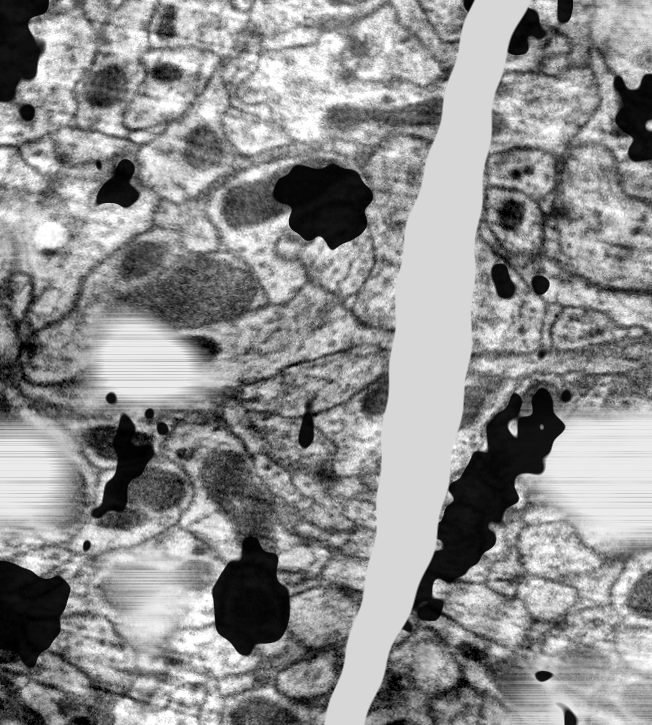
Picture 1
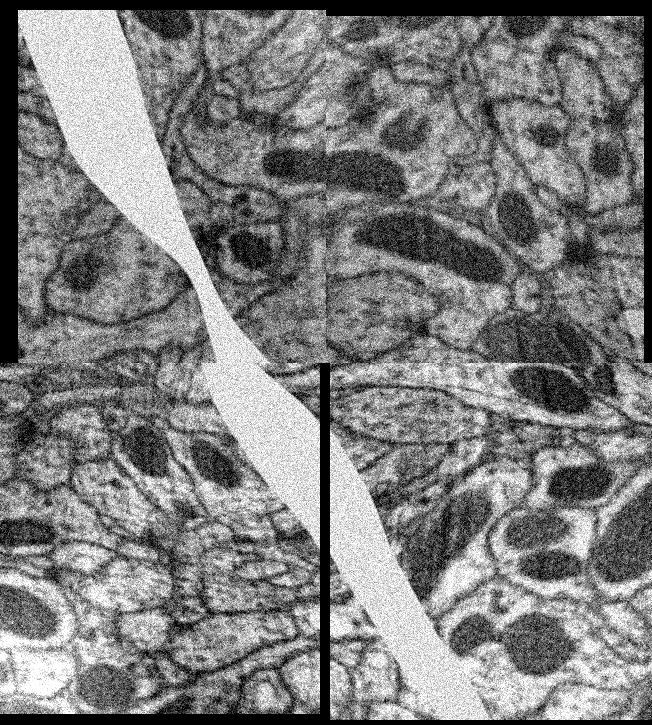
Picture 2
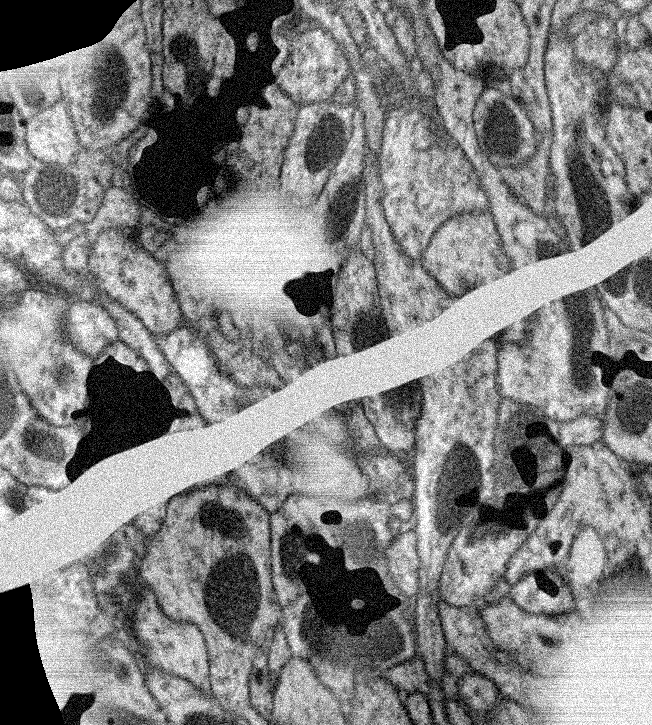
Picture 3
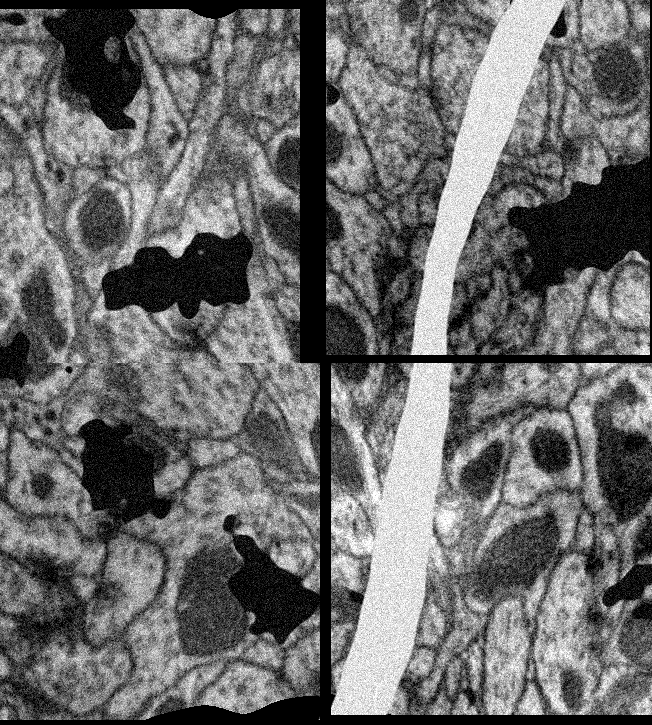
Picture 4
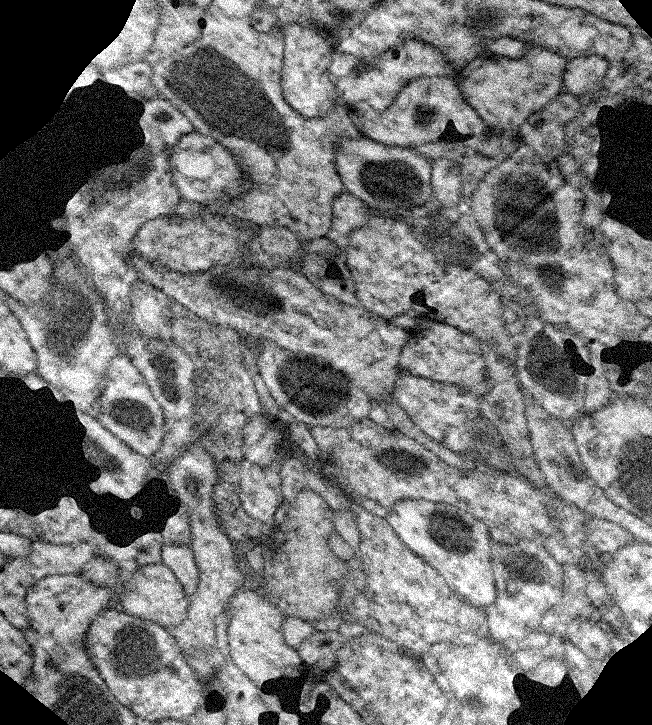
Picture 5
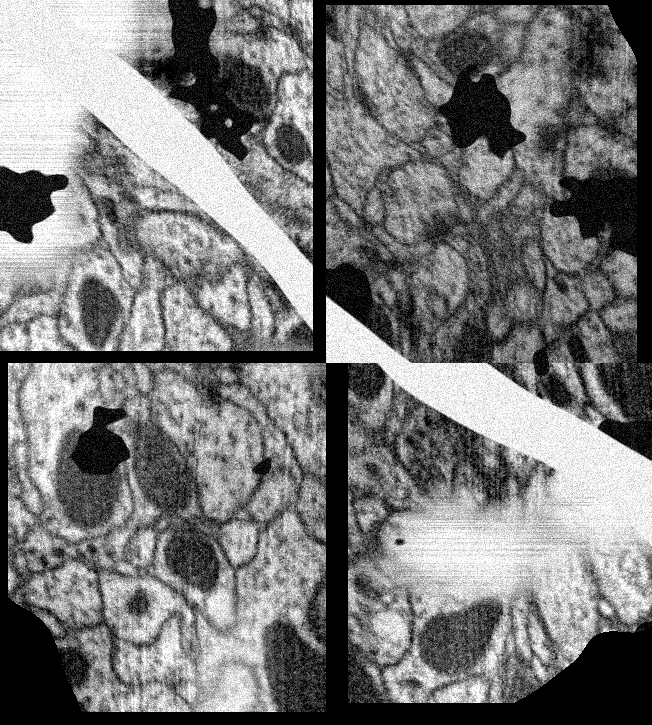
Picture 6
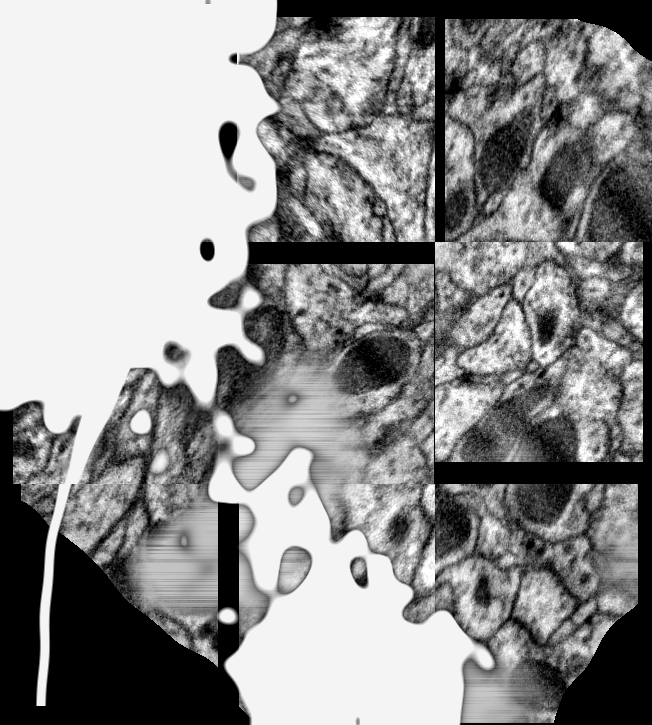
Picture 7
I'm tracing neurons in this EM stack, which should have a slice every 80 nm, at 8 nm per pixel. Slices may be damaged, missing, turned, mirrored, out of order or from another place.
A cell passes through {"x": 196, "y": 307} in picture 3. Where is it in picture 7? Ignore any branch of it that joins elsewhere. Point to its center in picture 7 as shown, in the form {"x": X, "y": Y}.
{"x": 351, "y": 226}

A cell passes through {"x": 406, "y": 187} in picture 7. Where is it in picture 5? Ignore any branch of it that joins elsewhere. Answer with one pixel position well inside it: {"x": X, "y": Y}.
{"x": 409, "y": 602}

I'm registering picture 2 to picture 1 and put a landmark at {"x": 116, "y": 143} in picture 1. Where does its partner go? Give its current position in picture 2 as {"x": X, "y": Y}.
{"x": 587, "y": 222}

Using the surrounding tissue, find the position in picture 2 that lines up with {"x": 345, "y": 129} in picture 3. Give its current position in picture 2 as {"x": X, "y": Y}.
{"x": 145, "y": 429}

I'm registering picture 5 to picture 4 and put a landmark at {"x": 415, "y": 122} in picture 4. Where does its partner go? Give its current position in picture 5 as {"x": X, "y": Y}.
{"x": 405, "y": 615}

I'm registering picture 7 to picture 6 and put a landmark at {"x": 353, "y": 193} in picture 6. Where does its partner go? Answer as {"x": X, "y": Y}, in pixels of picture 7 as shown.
{"x": 404, "y": 234}

